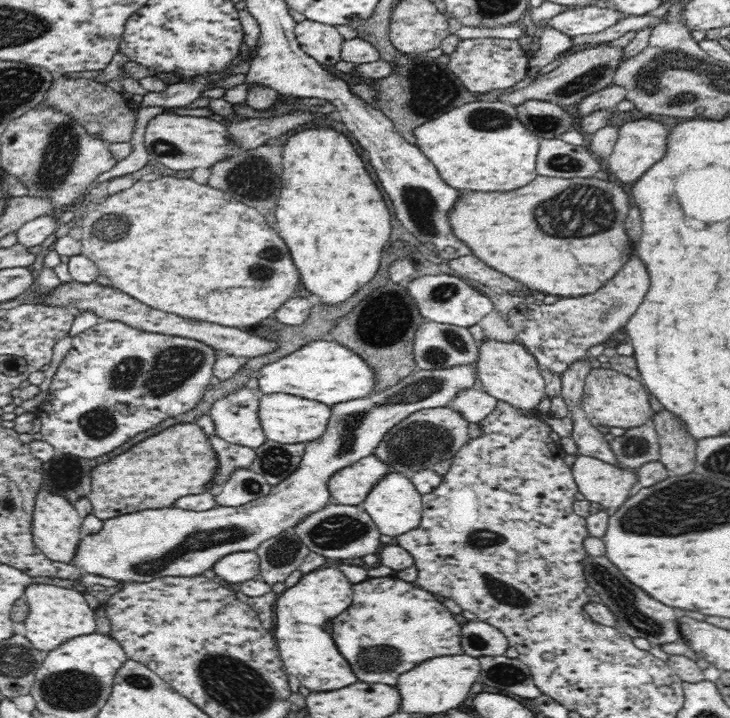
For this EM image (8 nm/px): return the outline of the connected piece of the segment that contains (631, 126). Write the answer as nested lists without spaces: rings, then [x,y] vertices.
[[[634,120],[626,122],[618,131],[618,140],[615,148],[608,157],[608,168],[620,182],[636,182],[653,164],[662,160],[668,152],[668,138],[671,130],[654,120]]]

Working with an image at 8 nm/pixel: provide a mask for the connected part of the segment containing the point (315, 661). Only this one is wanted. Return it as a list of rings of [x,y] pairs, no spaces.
[[[322,568],[303,575],[300,582],[288,588],[276,600],[274,636],[278,643],[279,656],[286,667],[287,674],[298,678],[300,684],[310,692],[330,692],[346,688],[357,681],[354,671],[346,659],[342,657],[331,636],[331,620],[344,612],[344,608],[352,602],[352,584],[348,578],[336,568]]]

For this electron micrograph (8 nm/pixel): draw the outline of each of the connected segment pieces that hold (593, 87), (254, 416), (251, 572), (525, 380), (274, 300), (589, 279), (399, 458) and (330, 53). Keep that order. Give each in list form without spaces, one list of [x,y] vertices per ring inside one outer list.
[[[600,45],[599,47],[590,47],[579,53],[568,54],[567,59],[558,68],[544,74],[541,78],[537,78],[522,90],[514,90],[512,93],[498,96],[496,102],[504,102],[513,108],[518,108],[520,104],[526,104],[528,100],[548,102],[561,108],[578,105],[590,94],[613,85],[615,72],[620,64],[618,60],[622,58],[622,52],[620,47]]]
[[[246,385],[216,400],[209,410],[215,434],[235,445],[251,449],[262,446],[267,438],[259,421],[259,402],[254,389]]]
[[[256,551],[233,552],[215,562],[213,569],[228,583],[240,584],[259,578],[259,557]]]
[[[486,340],[479,346],[479,358],[476,363],[477,376],[484,390],[498,401],[504,401],[516,409],[532,411],[545,397],[540,366],[520,342]]]
[[[163,176],[153,181],[142,178],[130,188],[108,196],[98,208],[104,216],[126,216],[128,226],[126,222],[112,226],[100,220],[93,226],[93,233],[92,226],[81,226],[80,237],[88,239],[84,240],[84,244],[88,244],[84,255],[96,264],[100,275],[110,279],[112,287],[156,310],[249,330],[274,315],[277,308],[296,294],[300,275],[284,240],[268,226],[256,208],[236,202],[226,192],[200,186],[190,178]]]
[[[538,175],[528,186],[518,188],[514,192],[504,192],[504,194],[498,192],[498,194],[492,194],[492,192],[461,191],[461,197],[454,205],[454,210],[450,212],[450,225],[454,234],[462,242],[466,242],[472,248],[472,252],[482,262],[485,262],[488,266],[492,266],[494,270],[504,272],[504,274],[508,274],[514,280],[520,280],[524,286],[528,286],[532,290],[540,290],[540,292],[546,292],[546,294],[552,294],[552,296],[581,297],[600,290],[604,286],[604,282],[608,282],[610,278],[614,278],[620,272],[620,268],[630,260],[632,248],[630,248],[630,238],[628,238],[626,230],[624,230],[624,222],[626,222],[628,210],[630,210],[630,198],[622,190],[620,183],[612,183],[611,181],[600,180],[595,177],[565,179]]]
[[[449,406],[413,412],[384,435],[374,455],[388,465],[390,473],[400,473],[410,479],[415,472],[431,469],[437,462],[452,462],[453,456],[471,439],[468,435],[469,423]]]
[[[305,19],[296,23],[294,36],[300,49],[324,68],[340,62],[344,39],[334,26]]]

